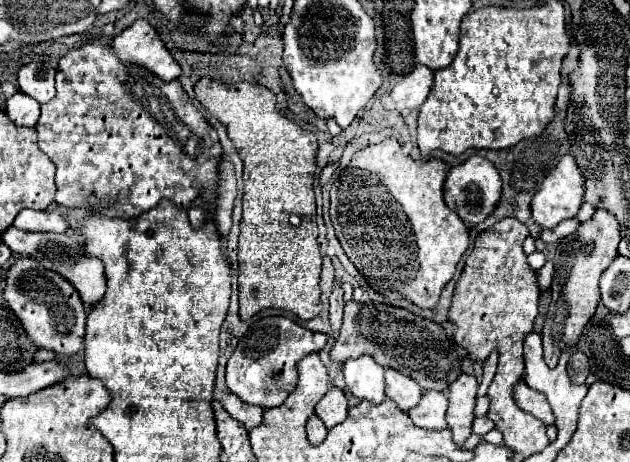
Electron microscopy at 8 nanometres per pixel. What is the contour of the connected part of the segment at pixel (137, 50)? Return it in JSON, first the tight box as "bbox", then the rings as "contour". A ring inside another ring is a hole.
{"bbox":[112,20,182,82],"contour":[[[136,20],[132,26],[124,28],[112,40],[112,48],[122,60],[144,66],[166,82],[176,80],[182,74],[180,64],[172,58],[148,20]]]}

